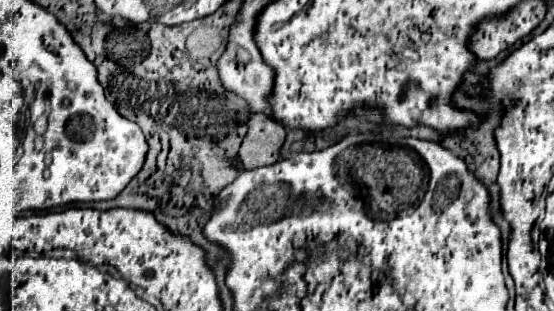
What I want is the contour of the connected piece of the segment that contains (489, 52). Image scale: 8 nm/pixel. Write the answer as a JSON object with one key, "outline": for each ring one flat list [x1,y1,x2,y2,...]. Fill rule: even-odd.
{"outline":[[486,20,486,24,480,24,472,34,470,48,480,60,492,60,532,30,534,28,498,28,496,20]]}

